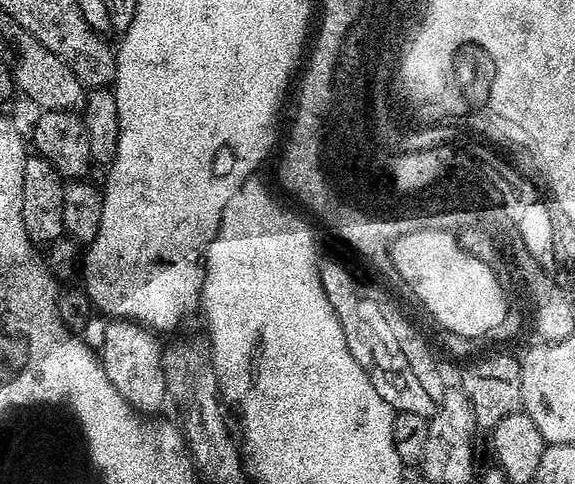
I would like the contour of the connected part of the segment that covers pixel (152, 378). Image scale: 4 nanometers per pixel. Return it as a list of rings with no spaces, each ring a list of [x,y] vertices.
[[[111,318],[106,323],[103,328],[101,359],[109,382],[113,382],[117,394],[121,394],[121,398],[125,398],[125,402],[136,412],[155,414],[151,412],[157,411],[163,400],[168,399],[167,383],[163,373],[163,352],[155,341],[158,340],[156,333],[133,320]]]

